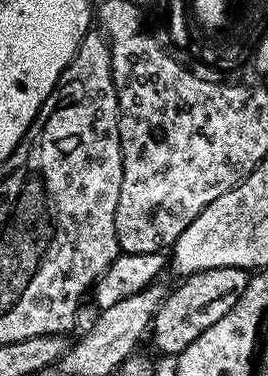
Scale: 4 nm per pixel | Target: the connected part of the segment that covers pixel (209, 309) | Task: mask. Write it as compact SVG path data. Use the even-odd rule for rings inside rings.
M230 267L229 269L205 269L201 273L193 273L182 280L183 283L176 291L172 290L155 314L151 323L149 339L155 342L155 347L163 355L178 357L209 325L217 325L233 305L245 293L247 288L248 272Z

